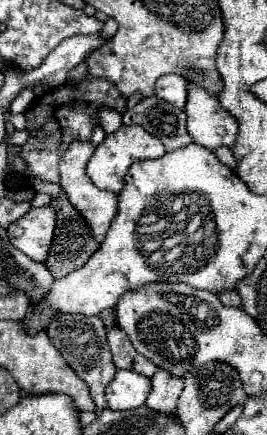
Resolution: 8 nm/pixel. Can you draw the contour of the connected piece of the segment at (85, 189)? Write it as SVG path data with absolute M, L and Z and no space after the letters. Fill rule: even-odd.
M75 140L75 144L71 144L71 148L67 148L65 156L61 158L61 164L59 164L59 172L61 172L61 188L63 192L67 194L69 202L75 206L75 210L85 218L93 238L101 244L105 240L105 234L111 226L111 220L115 218L117 214L117 206L119 206L119 200L117 200L117 194L111 194L107 190L99 190L91 180L89 176L85 174L85 166L87 166L87 160L91 158L91 154L95 152L95 146L91 142L79 142Z

